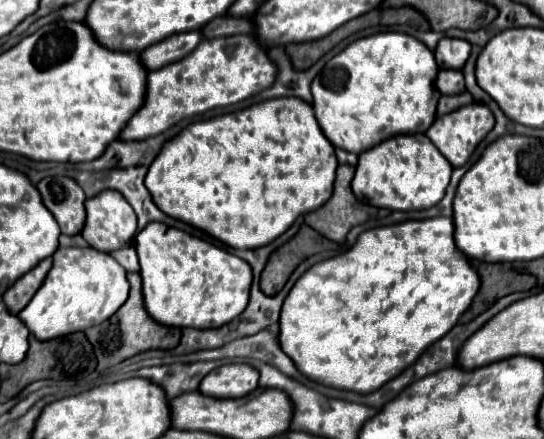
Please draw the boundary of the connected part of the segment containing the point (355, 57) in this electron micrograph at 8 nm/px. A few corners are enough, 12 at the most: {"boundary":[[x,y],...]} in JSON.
{"boundary":[[380,32],[314,78],[316,120],[354,154],[436,118],[434,52]]}

